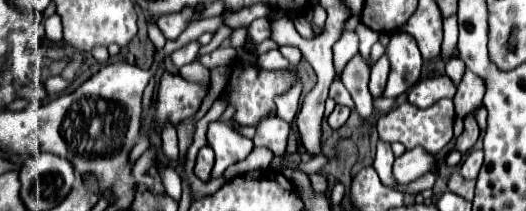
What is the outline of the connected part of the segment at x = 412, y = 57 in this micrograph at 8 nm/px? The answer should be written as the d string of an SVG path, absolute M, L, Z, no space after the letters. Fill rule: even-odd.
M395 33L391 35L389 45L385 47L385 55L389 57L391 71L389 81L383 91L383 97L393 97L405 93L413 83L417 83L421 73L421 53L417 49L417 43L407 33Z

